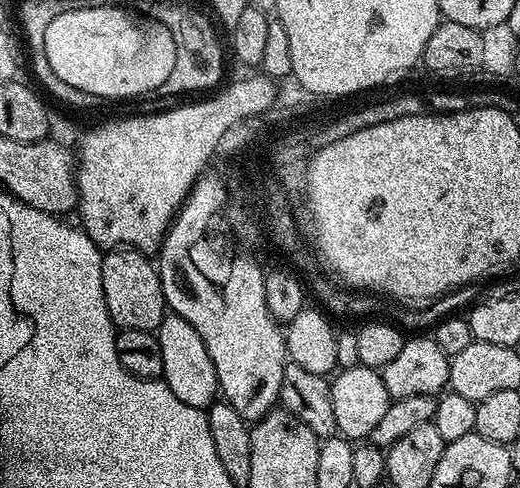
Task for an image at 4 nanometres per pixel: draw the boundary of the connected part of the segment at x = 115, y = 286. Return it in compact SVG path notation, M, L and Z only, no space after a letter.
M113 248L102 257L103 296L114 327L153 332L167 315L161 276L149 258L148 253L132 248Z

